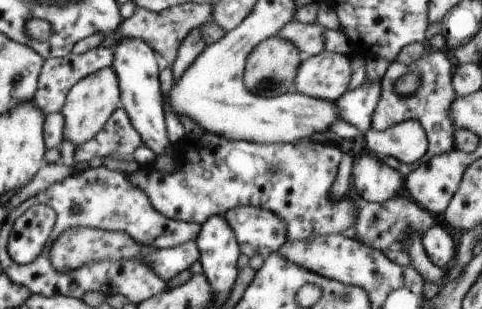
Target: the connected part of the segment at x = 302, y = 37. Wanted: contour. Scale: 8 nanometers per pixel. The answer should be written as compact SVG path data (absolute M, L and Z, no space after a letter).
M289 21L277 34L280 39L291 43L299 51L302 60L323 51L323 30L316 24L301 24Z

